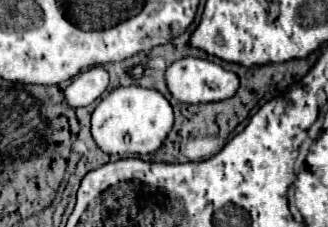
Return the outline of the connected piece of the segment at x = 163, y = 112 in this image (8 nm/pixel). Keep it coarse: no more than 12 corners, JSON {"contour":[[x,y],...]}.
{"contour":[[124,86],[92,112],[106,154],[156,152],[174,124],[152,88]]}

